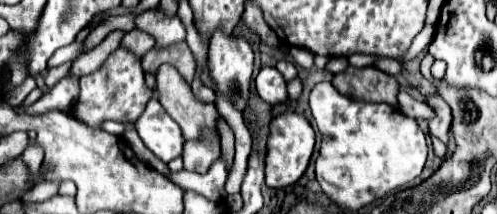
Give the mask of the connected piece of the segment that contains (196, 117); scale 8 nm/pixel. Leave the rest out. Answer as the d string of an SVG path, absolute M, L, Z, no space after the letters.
M165 63L159 67L157 89L161 93L161 105L171 115L171 119L181 125L185 139L199 137L201 127L215 129L215 121L219 117L215 105L205 105L197 101L191 93L191 87L173 65Z

